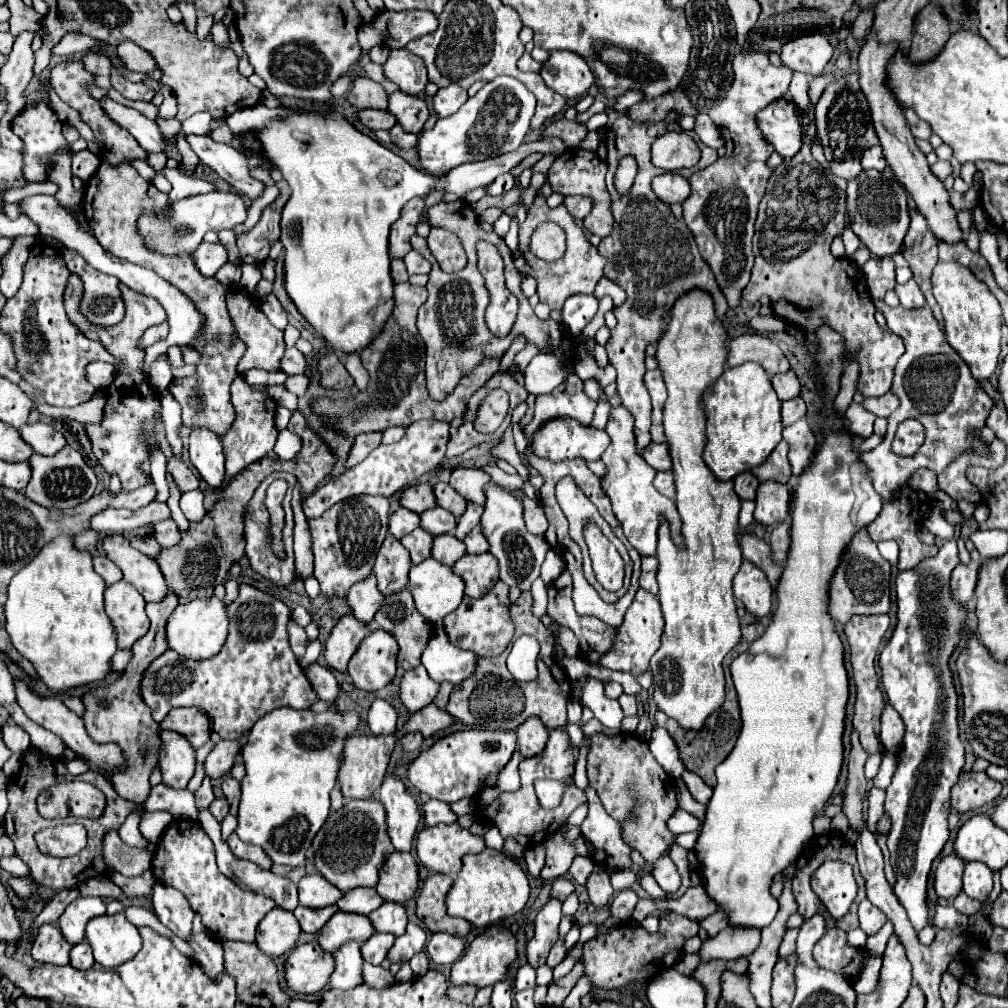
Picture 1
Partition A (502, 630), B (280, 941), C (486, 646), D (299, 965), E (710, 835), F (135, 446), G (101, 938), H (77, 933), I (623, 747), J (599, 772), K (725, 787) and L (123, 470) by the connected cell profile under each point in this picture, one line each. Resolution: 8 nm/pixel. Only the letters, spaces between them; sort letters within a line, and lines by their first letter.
A C
B
D
E K
F L
G
H
I J

